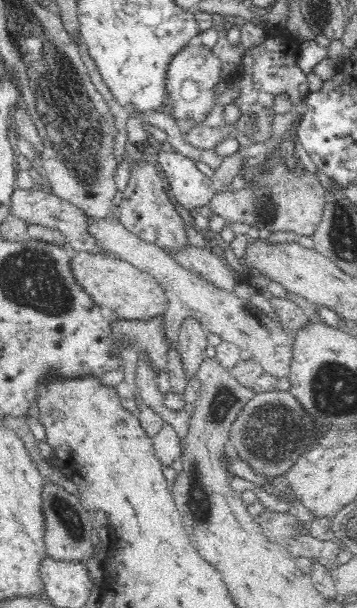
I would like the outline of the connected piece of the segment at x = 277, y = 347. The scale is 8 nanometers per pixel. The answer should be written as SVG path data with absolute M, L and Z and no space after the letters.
M89 216L88 222L90 222L91 233L93 237L97 238L100 246L104 248L109 254L123 259L128 263L131 263L134 267L148 272L153 275L162 287L166 288L168 293L169 309L167 314L163 318L164 337L167 341L167 367L170 374L171 390L174 392L183 393L186 389L185 372L183 371L182 361L180 361L179 355L179 329L183 321L190 316L193 316L202 327L209 332L214 340L222 339L234 343L241 350L249 350L253 358L259 363L264 372L274 376L277 380L281 378L288 378L291 373L291 360L293 358L293 343L294 337L290 333L287 333L281 324L275 330L269 330L266 327L266 323L270 322L270 313L266 313L264 310L259 310L256 306L253 306L249 300L236 296L232 291L220 289L216 285L199 279L196 274L190 272L183 265L174 261L166 252L161 250L160 246L152 244L138 238L135 234L127 231L122 222L112 220L111 218L94 218Z

